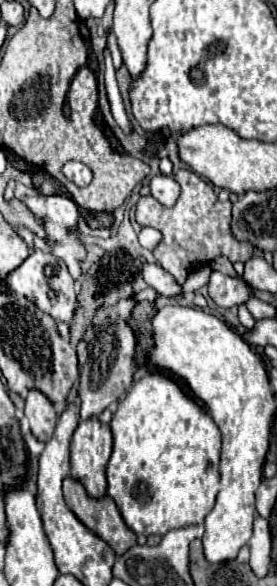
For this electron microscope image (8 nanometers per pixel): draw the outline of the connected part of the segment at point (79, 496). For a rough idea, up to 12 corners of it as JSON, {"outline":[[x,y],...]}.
{"outline":[[66,478],[64,498],[116,556],[136,544],[110,496]]}

